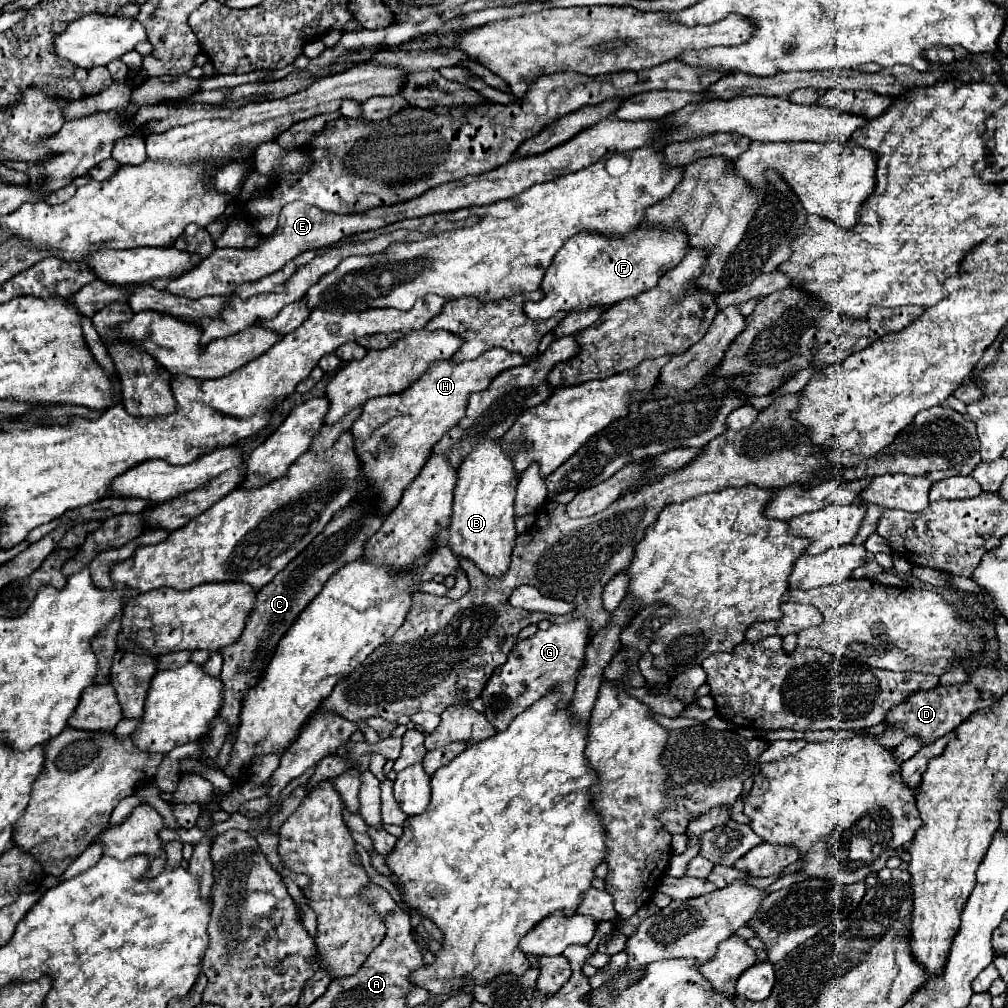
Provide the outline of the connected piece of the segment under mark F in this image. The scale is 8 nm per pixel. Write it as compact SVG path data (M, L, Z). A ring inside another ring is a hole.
M634 228L624 238L612 238L612 236L602 236L602 234L580 234L576 238L570 238L556 254L554 262L550 264L540 290L544 292L544 298L540 302L526 302L524 304L524 314L530 320L546 320L554 316L556 312L580 312L580 310L590 310L596 306L612 306L618 304L626 298L634 298L658 284L658 280L672 270L684 256L686 256L686 238L682 232L662 232L662 230L652 230L652 228Z

